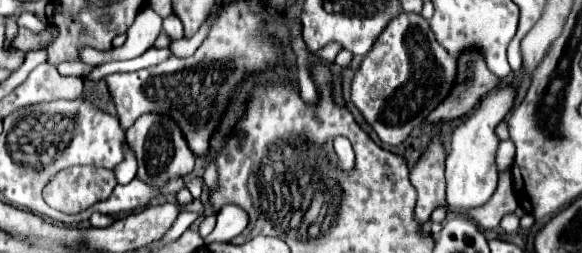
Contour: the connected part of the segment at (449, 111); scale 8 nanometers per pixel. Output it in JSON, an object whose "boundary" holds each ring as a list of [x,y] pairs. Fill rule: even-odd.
{"boundary":[[[470,50],[458,58],[458,76],[448,98],[428,116],[430,122],[454,120],[472,112],[478,102],[498,86],[498,78],[486,68],[480,52]]]}

